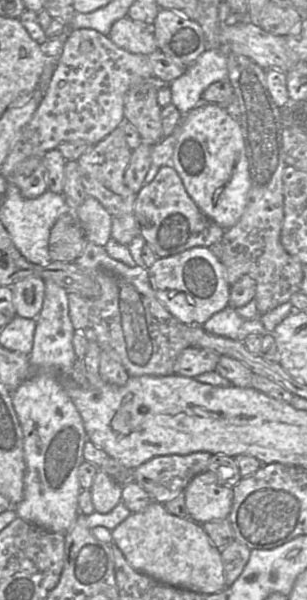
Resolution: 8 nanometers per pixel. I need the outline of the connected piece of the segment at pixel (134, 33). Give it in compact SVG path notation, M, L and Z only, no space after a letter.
M128 16L112 25L108 37L115 45L130 53L149 55L158 50L154 25L131 20Z

